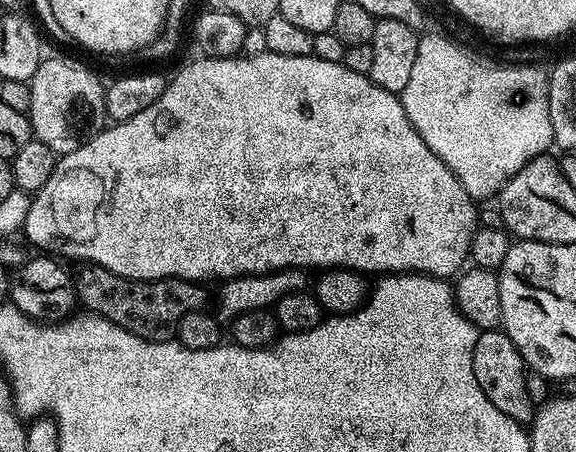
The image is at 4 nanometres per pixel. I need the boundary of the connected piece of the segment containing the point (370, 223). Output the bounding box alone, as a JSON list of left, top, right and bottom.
[24,52,480,284]

